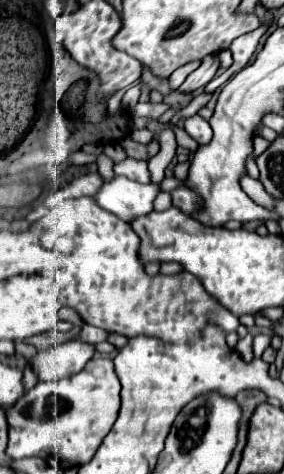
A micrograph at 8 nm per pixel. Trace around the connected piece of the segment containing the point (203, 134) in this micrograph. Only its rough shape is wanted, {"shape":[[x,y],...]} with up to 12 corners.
{"shape":[[186,119],[184,129],[198,145],[212,139],[208,121]]}

